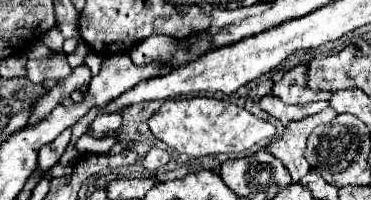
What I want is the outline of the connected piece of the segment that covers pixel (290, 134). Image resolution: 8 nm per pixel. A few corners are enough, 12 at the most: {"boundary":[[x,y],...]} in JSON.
{"boundary":[[332,107],[292,121],[282,137],[268,145],[286,165],[292,181],[310,171],[304,159],[308,135],[330,123]]}

